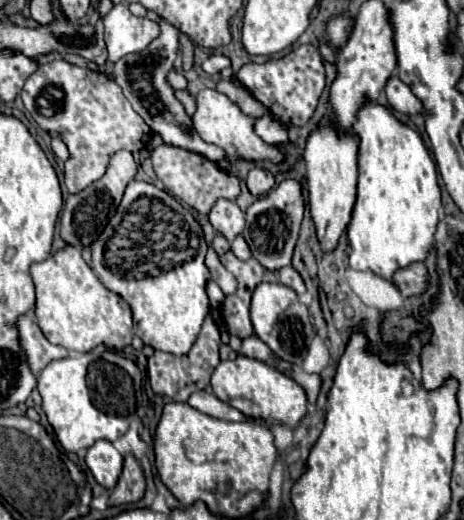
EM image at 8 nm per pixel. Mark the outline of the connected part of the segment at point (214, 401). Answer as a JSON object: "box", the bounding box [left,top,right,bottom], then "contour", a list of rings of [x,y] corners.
{"box":[189,390,259,422],"contour":[[[199,390],[199,392],[191,394],[189,404],[191,404],[193,408],[201,410],[201,412],[203,412],[203,414],[207,414],[207,416],[213,416],[213,418],[233,420],[233,422],[243,422],[243,420],[253,420],[253,422],[259,422],[259,420],[255,420],[255,418],[245,416],[243,412],[237,412],[237,408],[233,408],[231,404],[221,402],[217,396],[213,396],[213,392]]]}

